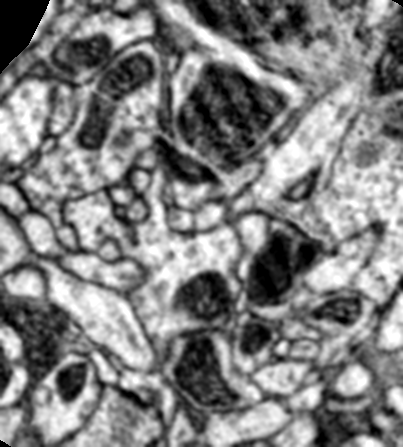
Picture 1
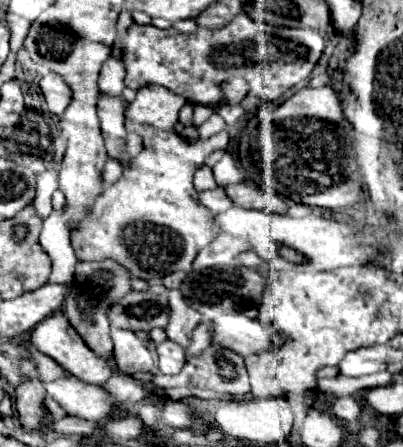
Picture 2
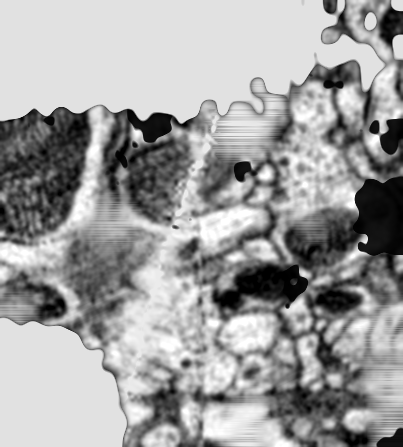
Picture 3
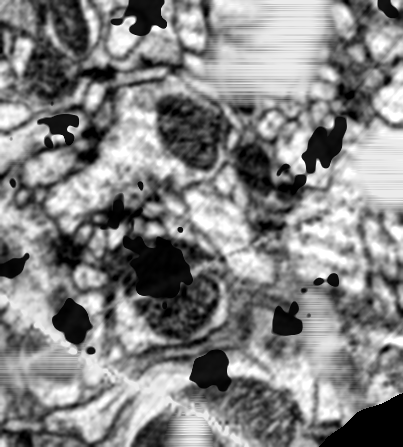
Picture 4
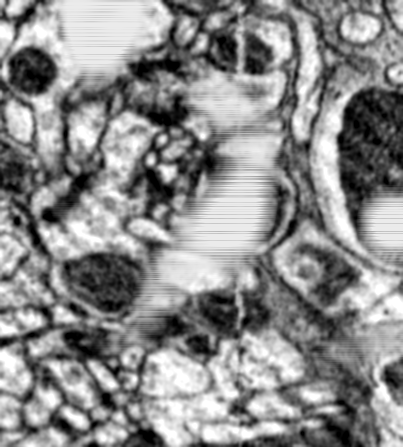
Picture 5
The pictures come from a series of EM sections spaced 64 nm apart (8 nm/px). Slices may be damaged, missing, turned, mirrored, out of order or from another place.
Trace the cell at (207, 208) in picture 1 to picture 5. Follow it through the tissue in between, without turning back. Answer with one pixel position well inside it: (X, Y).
(142, 228)

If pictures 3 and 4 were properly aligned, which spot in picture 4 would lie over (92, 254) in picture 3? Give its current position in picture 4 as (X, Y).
(275, 344)

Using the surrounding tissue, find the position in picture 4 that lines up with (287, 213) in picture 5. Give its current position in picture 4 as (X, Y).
(198, 320)

